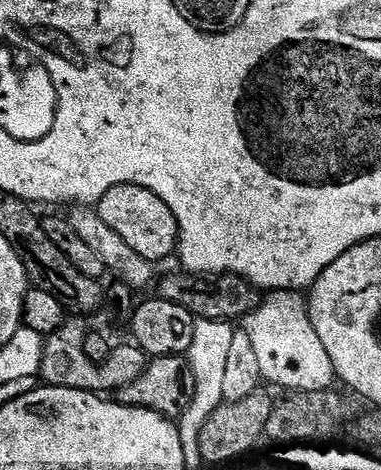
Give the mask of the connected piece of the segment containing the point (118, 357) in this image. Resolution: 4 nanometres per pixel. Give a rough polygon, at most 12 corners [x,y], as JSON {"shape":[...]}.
{"shape":[[86,317],[46,335],[38,377],[100,396],[145,372],[148,354],[116,345],[85,356]]}

